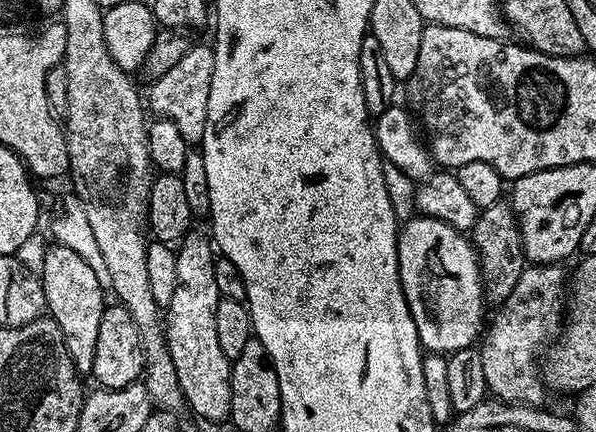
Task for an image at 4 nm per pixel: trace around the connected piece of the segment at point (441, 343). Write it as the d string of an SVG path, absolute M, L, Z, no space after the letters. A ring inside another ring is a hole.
M416 214L400 227L397 262L399 281L407 299L409 314L413 314L413 322L419 331L420 345L431 354L450 354L462 348L472 347L480 339L485 328L485 285L479 254L470 239L437 218Z

